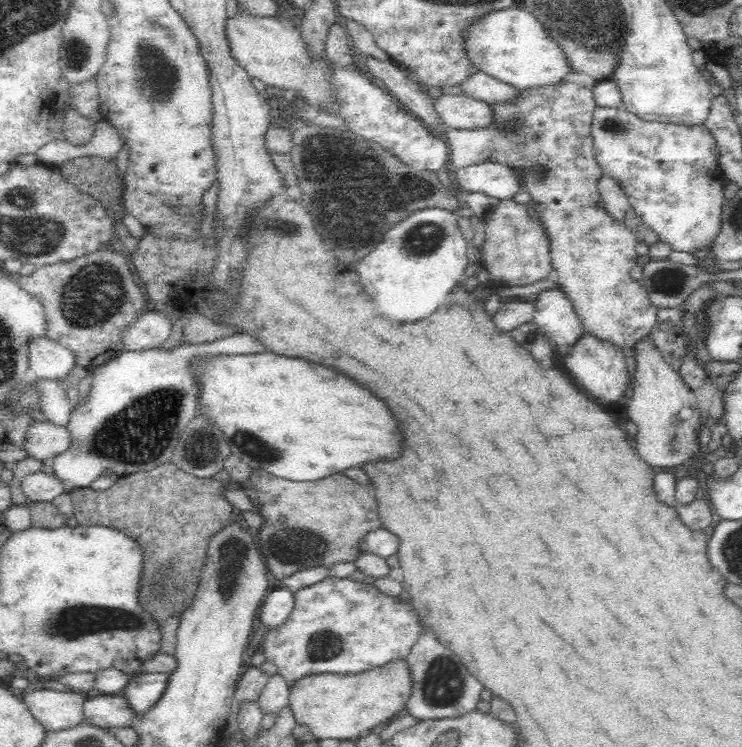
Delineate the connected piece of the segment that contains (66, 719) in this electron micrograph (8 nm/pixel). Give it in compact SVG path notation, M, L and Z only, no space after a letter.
M40 688L28 692L22 699L46 730L57 731L85 720L87 698L88 695L77 691L66 693Z

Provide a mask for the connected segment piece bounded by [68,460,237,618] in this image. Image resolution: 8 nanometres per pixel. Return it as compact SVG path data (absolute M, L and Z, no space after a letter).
M170 460L151 470L122 475L107 490L71 488L68 494L80 525L115 528L135 536L144 545L146 578L141 585L140 602L148 610L167 618L190 604L208 536L237 510L226 497L226 492L234 486L232 480L191 476Z

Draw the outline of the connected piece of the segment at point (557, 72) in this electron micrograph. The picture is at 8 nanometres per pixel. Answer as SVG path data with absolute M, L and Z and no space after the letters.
M518 6L486 16L480 24L476 24L476 28L472 28L470 36L467 49L475 64L482 71L524 91L564 86L563 82L575 72L566 51L536 20L536 16L520 10Z

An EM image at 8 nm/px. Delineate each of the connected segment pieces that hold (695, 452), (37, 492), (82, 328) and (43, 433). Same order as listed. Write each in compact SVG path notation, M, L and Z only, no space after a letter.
M642 338L633 347L636 360L634 380L627 401L629 420L638 426L636 451L652 467L673 468L703 453L701 430L706 423L705 403L699 393L690 389L650 341Z
M46 472L26 474L20 482L28 506L36 503L51 502L63 494L63 483Z
M109 248L94 250L68 262L37 267L30 276L15 275L19 285L32 293L44 304L48 317L47 337L69 348L76 356L77 363L87 368L98 367L119 352L125 350L124 335L142 313L144 294L134 279L136 273L126 252L114 252Z
M37 422L28 430L26 451L42 462L53 461L71 448L72 434L66 427L54 423Z

